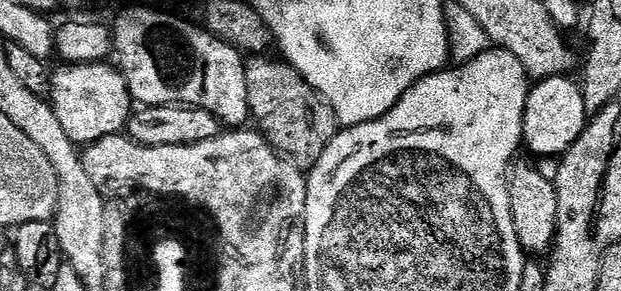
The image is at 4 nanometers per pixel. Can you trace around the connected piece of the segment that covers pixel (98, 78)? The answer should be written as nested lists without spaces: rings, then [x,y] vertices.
[[[110,62],[55,67],[50,77],[48,99],[64,134],[68,134],[76,146],[95,144],[100,138],[117,136],[130,121],[130,91],[122,73]]]

